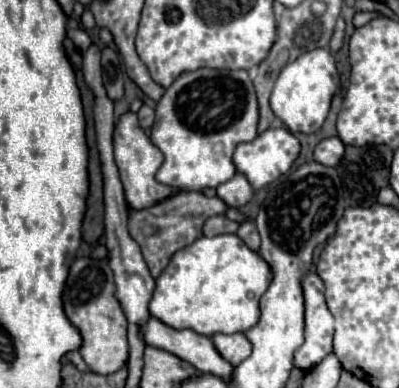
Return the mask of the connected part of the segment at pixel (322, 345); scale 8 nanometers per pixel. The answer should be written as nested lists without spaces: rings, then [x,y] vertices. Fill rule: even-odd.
[[[317,273],[303,277],[303,297],[305,297],[305,341],[295,351],[295,367],[309,371],[327,353],[333,351],[333,315],[327,309],[323,295],[323,281]]]

